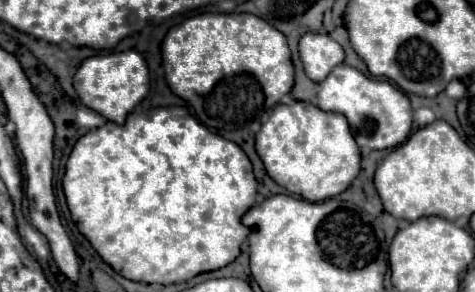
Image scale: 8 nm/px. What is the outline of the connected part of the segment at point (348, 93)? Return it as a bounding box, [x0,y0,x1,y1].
[317,63,413,149]

